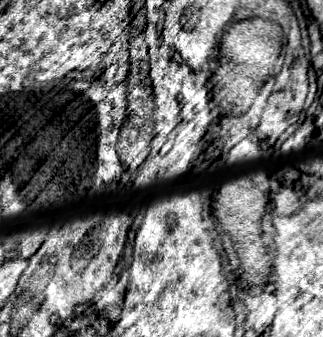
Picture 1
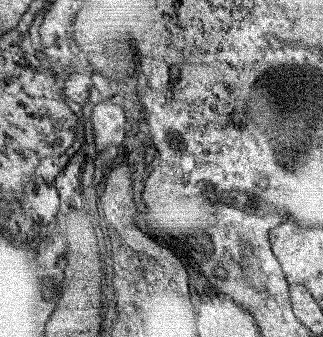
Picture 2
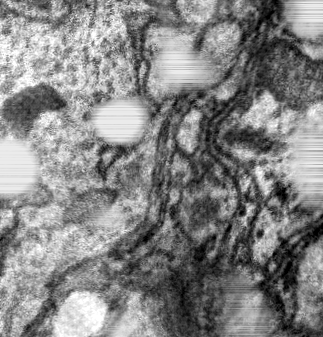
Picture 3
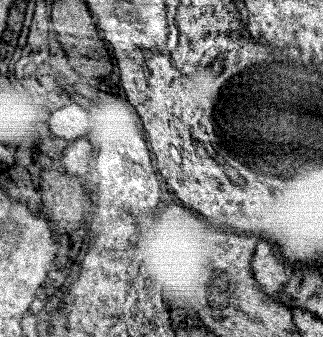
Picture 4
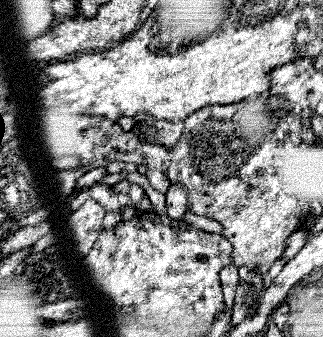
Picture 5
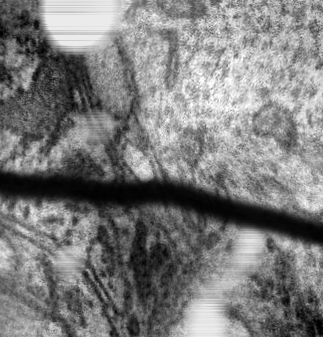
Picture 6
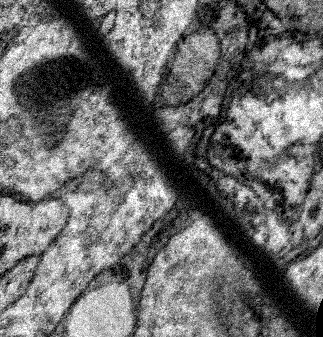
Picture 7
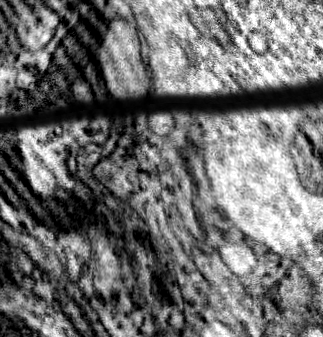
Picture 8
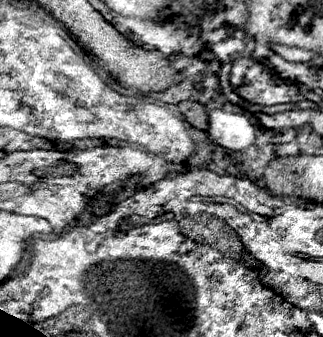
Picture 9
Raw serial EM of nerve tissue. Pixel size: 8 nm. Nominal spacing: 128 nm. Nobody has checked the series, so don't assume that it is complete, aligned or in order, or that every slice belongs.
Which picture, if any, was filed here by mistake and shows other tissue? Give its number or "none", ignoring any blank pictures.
5

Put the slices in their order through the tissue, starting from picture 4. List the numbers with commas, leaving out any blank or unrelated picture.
4, 1, 9, 2, 7, 3, 6, 8

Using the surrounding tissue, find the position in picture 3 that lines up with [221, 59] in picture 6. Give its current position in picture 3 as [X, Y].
[96, 46]

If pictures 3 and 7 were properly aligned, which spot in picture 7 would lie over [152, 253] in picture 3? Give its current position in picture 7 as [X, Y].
[177, 229]

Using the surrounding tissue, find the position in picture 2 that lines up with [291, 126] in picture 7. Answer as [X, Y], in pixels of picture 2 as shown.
[9, 111]

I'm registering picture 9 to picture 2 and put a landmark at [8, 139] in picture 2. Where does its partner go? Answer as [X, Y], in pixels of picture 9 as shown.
[261, 37]

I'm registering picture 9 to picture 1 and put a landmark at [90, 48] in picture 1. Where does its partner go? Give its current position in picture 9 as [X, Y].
[242, 310]

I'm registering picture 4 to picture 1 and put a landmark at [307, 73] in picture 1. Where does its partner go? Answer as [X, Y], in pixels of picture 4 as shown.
[30, 41]

